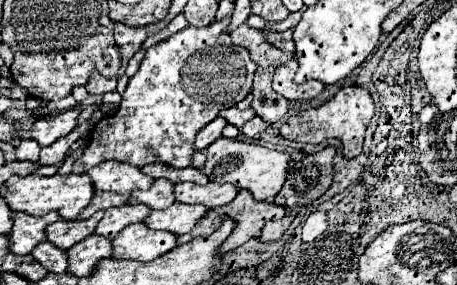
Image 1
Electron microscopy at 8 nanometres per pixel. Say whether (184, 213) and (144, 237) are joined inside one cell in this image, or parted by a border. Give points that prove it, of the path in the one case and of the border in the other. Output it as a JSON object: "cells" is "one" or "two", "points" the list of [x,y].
{"cells":"two","points":[[143,222],[148,228],[151,228],[152,230],[173,232],[175,235],[177,235],[177,237]]}

